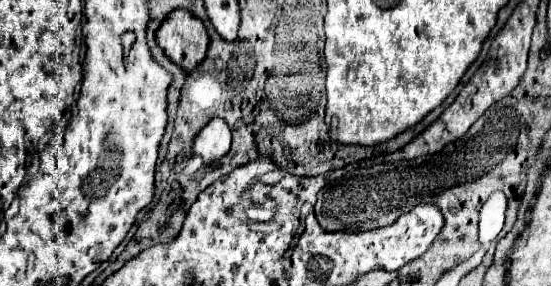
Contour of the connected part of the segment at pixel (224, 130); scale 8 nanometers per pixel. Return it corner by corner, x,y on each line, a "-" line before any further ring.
213,118
195,138
195,152
203,152
205,164
223,158
231,148
231,128
225,120

